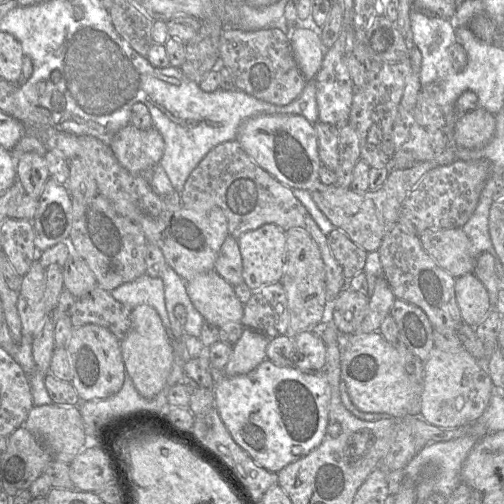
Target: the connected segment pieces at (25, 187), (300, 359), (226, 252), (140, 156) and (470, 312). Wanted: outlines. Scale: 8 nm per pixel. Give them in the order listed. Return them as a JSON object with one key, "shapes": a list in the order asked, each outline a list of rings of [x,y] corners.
{"shapes":[[[[26,152],[16,160],[17,183],[24,193],[38,199],[50,178],[44,156]]],[[[303,330],[293,337],[297,361],[295,367],[303,372],[324,370],[326,362],[326,344],[310,330]]],[[[229,235],[223,242],[214,270],[232,286],[242,282],[243,264],[238,240]]],[[[129,123],[113,136],[109,147],[125,169],[141,174],[160,162],[165,144],[154,127],[142,130]]],[[[473,273],[457,277],[455,295],[463,322],[476,327],[491,311],[489,293]]]]}

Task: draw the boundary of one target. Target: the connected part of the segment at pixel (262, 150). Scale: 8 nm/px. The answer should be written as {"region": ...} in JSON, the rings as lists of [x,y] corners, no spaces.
{"region":[[[259,115],[242,122],[236,140],[263,170],[291,189],[311,189],[320,181],[322,165],[314,124],[301,115]]]}

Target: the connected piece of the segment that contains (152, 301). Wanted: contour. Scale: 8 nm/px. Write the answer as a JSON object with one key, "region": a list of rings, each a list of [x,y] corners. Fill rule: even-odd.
{"region":[[[144,274],[131,282],[120,285],[110,291],[110,293],[117,301],[131,309],[142,304],[153,307],[158,312],[163,325],[171,337],[171,326],[165,305],[162,278],[154,278]]]}

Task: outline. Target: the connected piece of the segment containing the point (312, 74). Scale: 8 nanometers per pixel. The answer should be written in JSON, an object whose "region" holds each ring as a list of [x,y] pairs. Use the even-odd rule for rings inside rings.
{"region":[[[299,25],[290,30],[293,57],[307,81],[314,81],[324,58],[320,35]]]}

